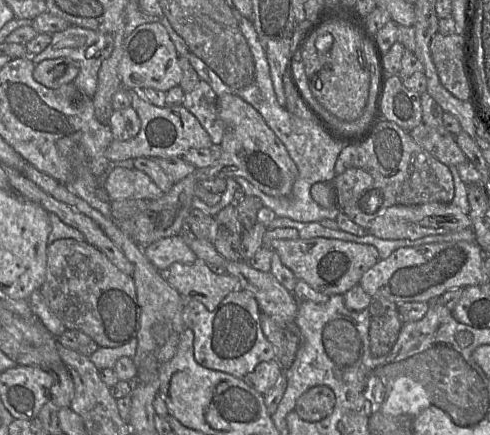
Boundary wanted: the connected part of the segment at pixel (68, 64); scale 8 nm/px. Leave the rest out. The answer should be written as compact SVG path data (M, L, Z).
M70 58L45 59L35 65L33 77L45 87L56 89L73 82L79 70L79 63Z

